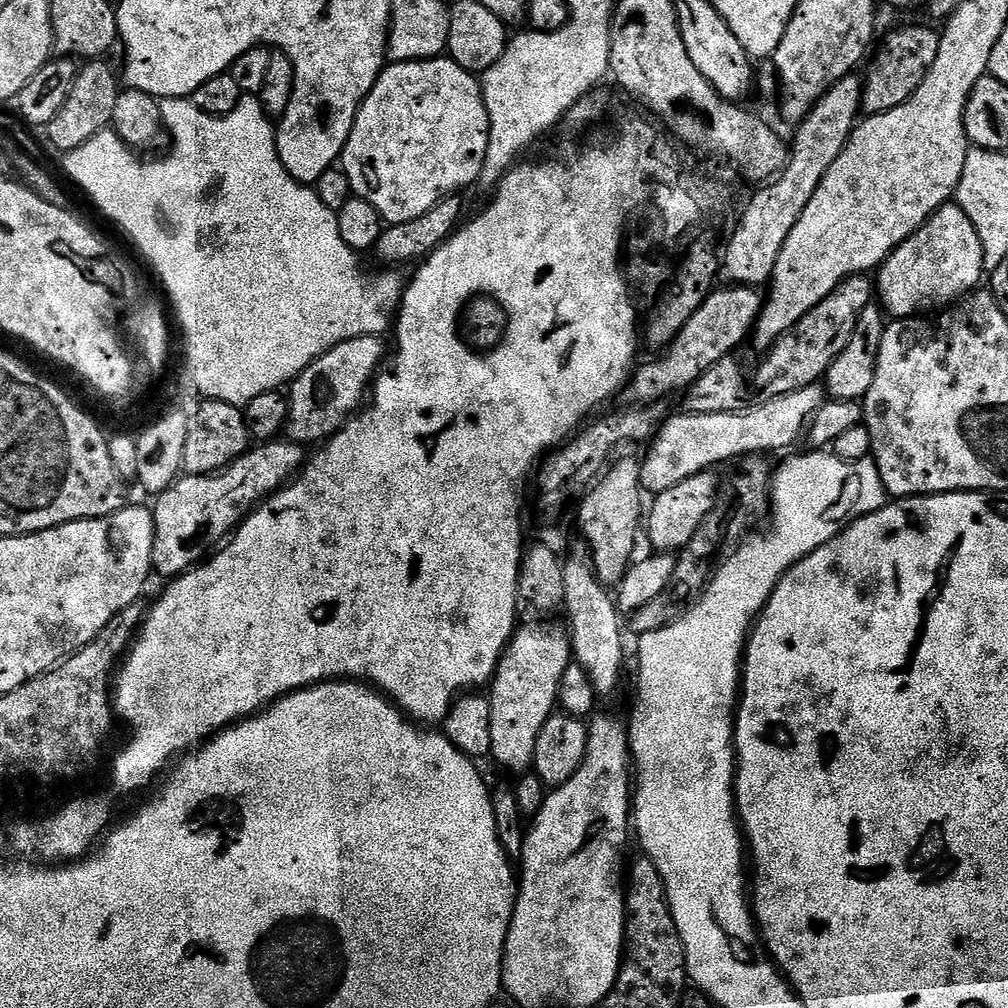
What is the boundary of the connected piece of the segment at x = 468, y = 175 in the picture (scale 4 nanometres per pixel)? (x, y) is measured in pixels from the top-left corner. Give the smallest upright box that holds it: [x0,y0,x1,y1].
[342,58,490,225]

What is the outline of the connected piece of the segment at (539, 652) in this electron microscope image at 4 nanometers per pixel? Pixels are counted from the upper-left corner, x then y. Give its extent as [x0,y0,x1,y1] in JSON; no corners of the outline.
[490,622,573,774]

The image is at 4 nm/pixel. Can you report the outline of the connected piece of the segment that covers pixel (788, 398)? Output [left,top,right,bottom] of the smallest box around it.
[640,382,826,494]

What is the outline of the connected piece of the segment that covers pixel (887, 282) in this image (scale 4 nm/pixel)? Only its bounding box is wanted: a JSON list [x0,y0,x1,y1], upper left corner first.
[878,202,986,318]

